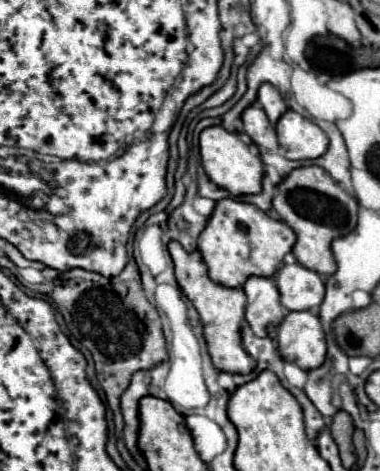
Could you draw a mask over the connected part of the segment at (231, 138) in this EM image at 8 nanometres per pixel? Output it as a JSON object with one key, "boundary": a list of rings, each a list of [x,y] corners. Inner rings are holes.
{"boundary":[[[208,127],[200,133],[200,155],[202,167],[206,175],[222,189],[238,195],[254,195],[262,191],[262,177],[264,177],[264,163],[258,155],[250,151],[246,143],[242,143],[234,133],[226,131],[224,127]]]}

